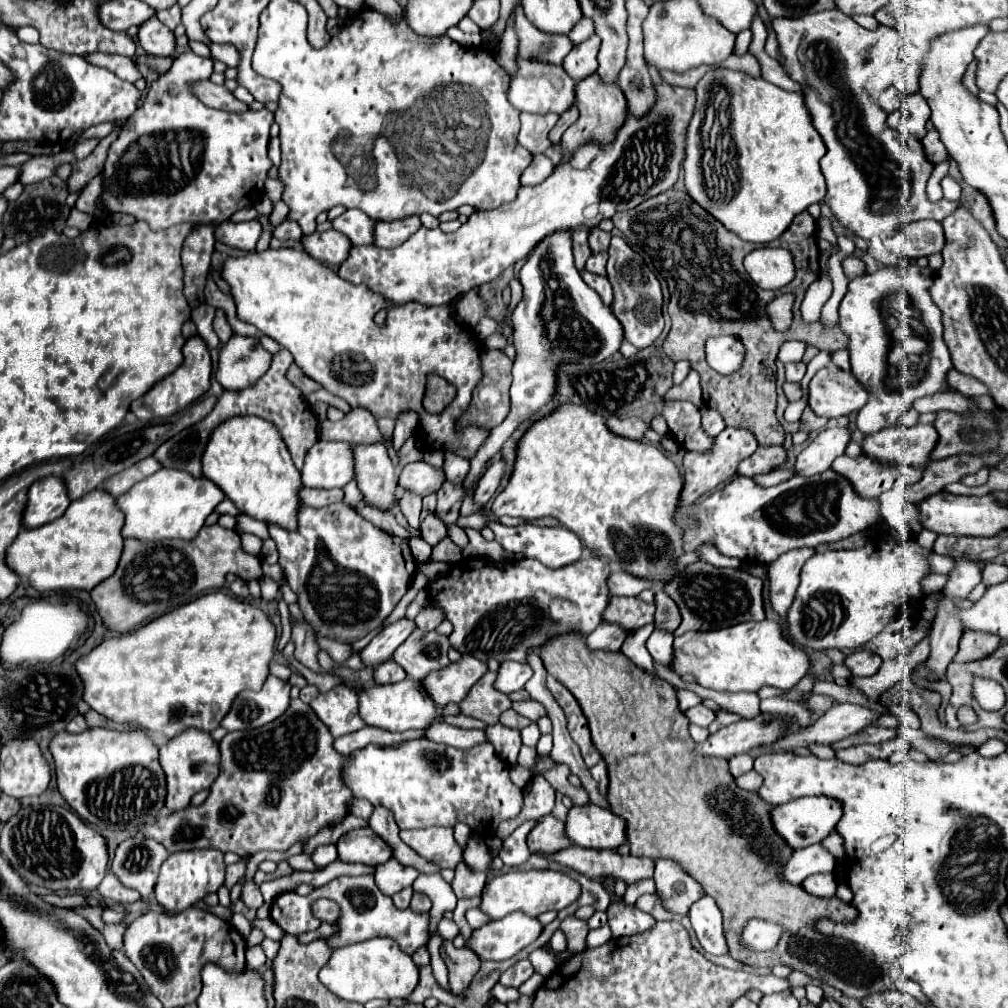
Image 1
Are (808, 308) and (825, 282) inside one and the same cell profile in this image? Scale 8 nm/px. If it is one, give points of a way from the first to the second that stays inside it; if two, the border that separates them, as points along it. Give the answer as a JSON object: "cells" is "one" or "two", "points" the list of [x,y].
{"cells":"one","points":[[818,295]]}

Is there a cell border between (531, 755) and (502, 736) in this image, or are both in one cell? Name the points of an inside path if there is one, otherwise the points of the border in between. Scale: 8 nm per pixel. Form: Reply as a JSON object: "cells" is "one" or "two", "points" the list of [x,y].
{"cells":"two","points":[[516,764],[516,760],[522,745]]}

